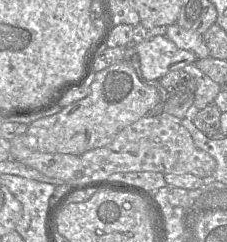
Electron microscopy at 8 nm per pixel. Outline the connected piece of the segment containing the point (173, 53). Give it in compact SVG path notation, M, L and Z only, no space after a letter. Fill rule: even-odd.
M156 36L136 44L144 79L160 80L168 72L197 61L196 55L178 48L166 36Z

